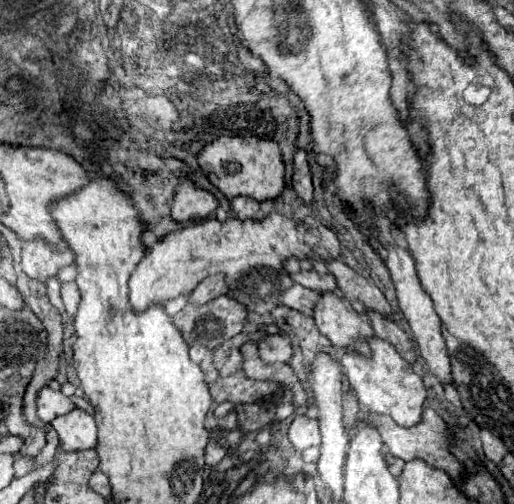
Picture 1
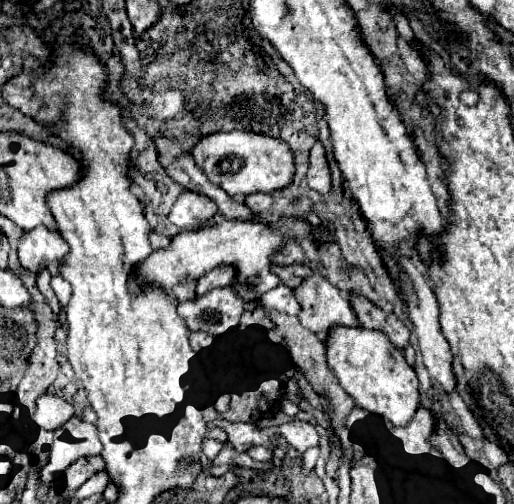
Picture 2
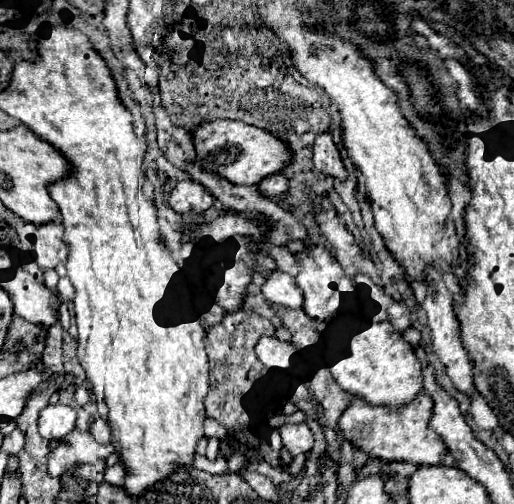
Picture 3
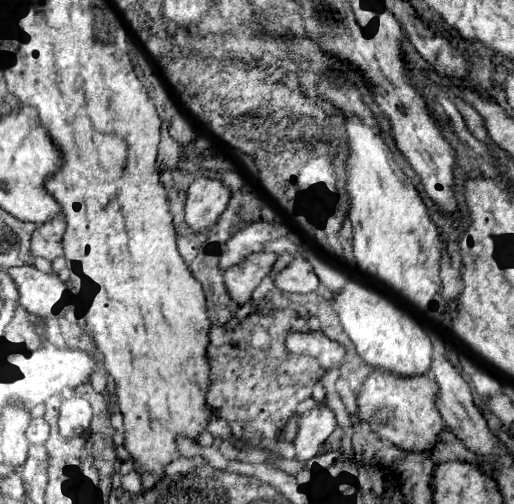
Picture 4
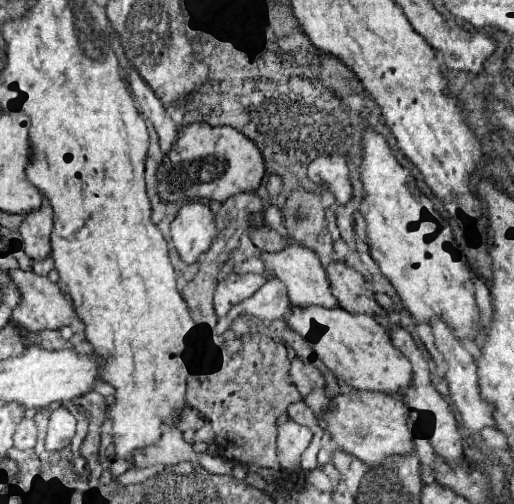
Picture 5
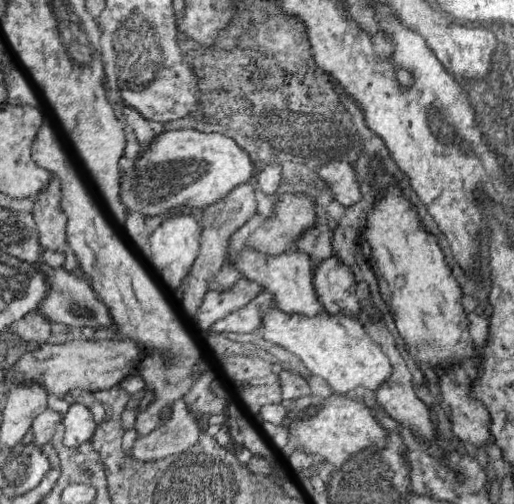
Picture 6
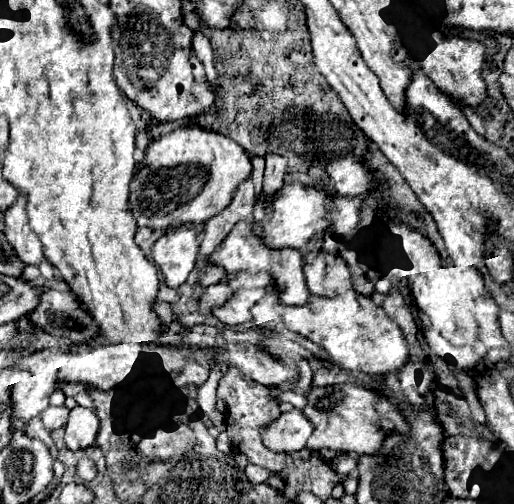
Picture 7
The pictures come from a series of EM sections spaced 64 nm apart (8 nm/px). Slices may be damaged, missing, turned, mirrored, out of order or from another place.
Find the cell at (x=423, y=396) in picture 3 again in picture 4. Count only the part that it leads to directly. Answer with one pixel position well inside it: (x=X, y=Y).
(x=407, y=412)

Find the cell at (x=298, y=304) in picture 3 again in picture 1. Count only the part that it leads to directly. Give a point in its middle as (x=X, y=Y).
(x=302, y=299)

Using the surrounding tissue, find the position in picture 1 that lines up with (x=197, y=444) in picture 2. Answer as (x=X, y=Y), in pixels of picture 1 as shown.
(x=198, y=450)

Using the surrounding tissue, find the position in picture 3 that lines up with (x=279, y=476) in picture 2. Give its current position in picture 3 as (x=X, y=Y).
(x=275, y=480)

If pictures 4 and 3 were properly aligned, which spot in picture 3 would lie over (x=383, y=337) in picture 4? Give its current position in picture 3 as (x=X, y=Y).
(x=364, y=361)

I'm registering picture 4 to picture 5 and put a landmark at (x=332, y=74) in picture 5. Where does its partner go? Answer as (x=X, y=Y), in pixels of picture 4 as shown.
(x=333, y=86)

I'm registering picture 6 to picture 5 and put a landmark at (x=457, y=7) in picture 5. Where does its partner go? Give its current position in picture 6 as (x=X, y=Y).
(x=457, y=3)

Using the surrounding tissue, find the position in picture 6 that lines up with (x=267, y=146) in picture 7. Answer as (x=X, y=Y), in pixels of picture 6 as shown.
(x=266, y=148)

